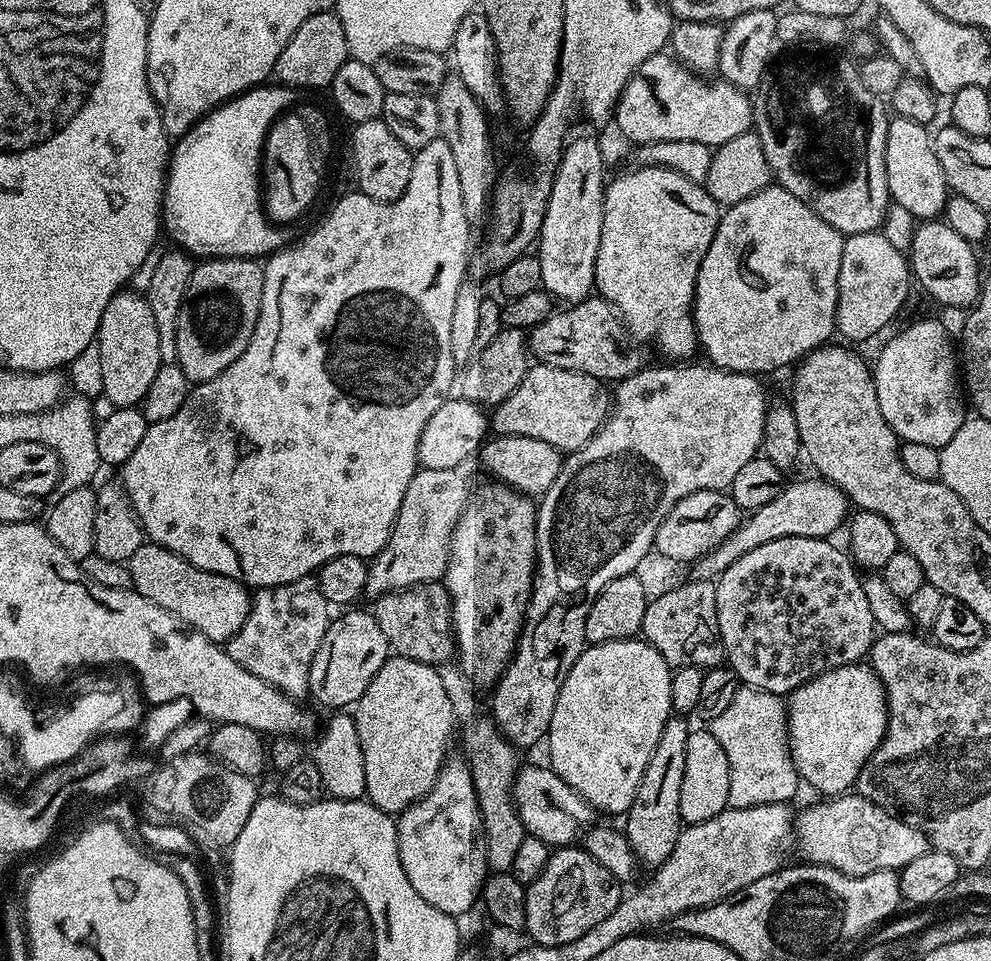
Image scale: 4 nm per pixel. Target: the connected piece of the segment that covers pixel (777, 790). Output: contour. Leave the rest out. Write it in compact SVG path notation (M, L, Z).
M742 686L730 707L710 721L710 730L730 762L728 807L788 804L802 788L788 745L788 710L785 701L761 688Z

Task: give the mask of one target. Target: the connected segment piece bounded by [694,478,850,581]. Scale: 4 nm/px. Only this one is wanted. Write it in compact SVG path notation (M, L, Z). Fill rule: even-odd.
M823 478L815 479L785 483L778 498L747 513L722 543L714 546L701 560L695 561L695 579L715 581L730 565L738 562L742 554L750 554L750 550L758 550L758 546L778 538L828 538L833 535L831 532L839 528L841 531L850 516L850 501L842 490L838 490L838 486Z

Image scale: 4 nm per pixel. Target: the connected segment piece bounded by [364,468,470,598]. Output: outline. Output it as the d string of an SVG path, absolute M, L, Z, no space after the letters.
M420 468L414 478L410 478L410 486L406 486L406 494L402 494L402 506L398 506L398 518L390 538L380 553L371 557L368 565L368 581L364 590L369 597L397 592L431 580L443 581L444 571L448 569L448 551L454 526L470 495L470 487L462 473L455 468Z

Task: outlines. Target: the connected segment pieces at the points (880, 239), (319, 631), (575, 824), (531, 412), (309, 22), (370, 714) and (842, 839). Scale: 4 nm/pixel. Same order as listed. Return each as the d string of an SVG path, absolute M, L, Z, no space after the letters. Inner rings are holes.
M883 231L845 236L842 266L838 266L836 332L844 335L845 341L868 340L878 335L903 310L908 287L913 284L909 257L901 248L893 246Z
M315 575L303 576L282 586L257 588L251 593L251 598L252 605L246 614L246 622L242 622L238 634L228 639L226 651L234 662L238 662L238 666L250 670L250 674L262 678L262 682L282 690L293 700L303 701L309 695L310 662L314 662L314 654L318 654L318 646L330 623L330 605L322 598Z
M528 764L517 771L512 783L512 800L527 835L542 838L550 846L572 846L593 823L594 810L580 797L551 766ZM593 816L593 817L592 817Z
M533 363L517 388L504 401L495 405L490 416L491 431L496 436L538 438L562 454L571 454L578 451L603 426L610 411L610 396L604 393L604 388L605 385L593 376L574 370L562 370L549 364Z
M335 11L319 12L306 18L306 22L298 26L294 38L286 42L282 54L278 54L274 76L275 79L280 79L277 81L281 85L293 90L299 90L299 88L327 89L332 83L334 74L342 70L342 66L349 58L346 30L342 30L342 22L337 18Z
M389 655L354 706L354 719L362 742L362 762L366 762L364 796L374 807L399 814L434 786L452 736L454 740L454 713L441 673L433 665Z
M859 794L825 800L825 804L812 804L794 816L794 844L809 864L821 864L847 876L865 876L887 868L905 868L929 851L924 833Z

